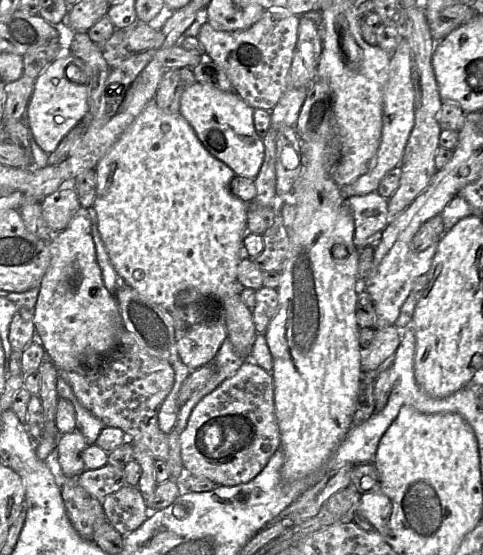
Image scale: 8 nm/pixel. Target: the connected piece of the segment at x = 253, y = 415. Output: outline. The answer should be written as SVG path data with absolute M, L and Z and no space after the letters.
M246 360L236 373L203 397L179 435L181 459L188 475L205 477L218 486L236 486L254 479L280 448L270 373Z

